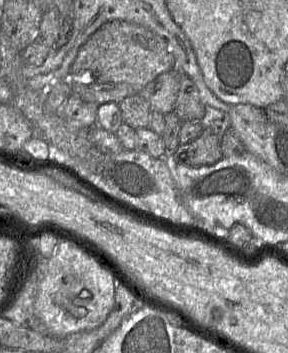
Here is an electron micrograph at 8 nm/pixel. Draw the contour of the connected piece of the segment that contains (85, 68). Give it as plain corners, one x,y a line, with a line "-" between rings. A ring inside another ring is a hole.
124,20
103,24
80,47
70,73
87,75
97,82
127,83
141,92
152,80
176,69
176,60
166,40
150,29

